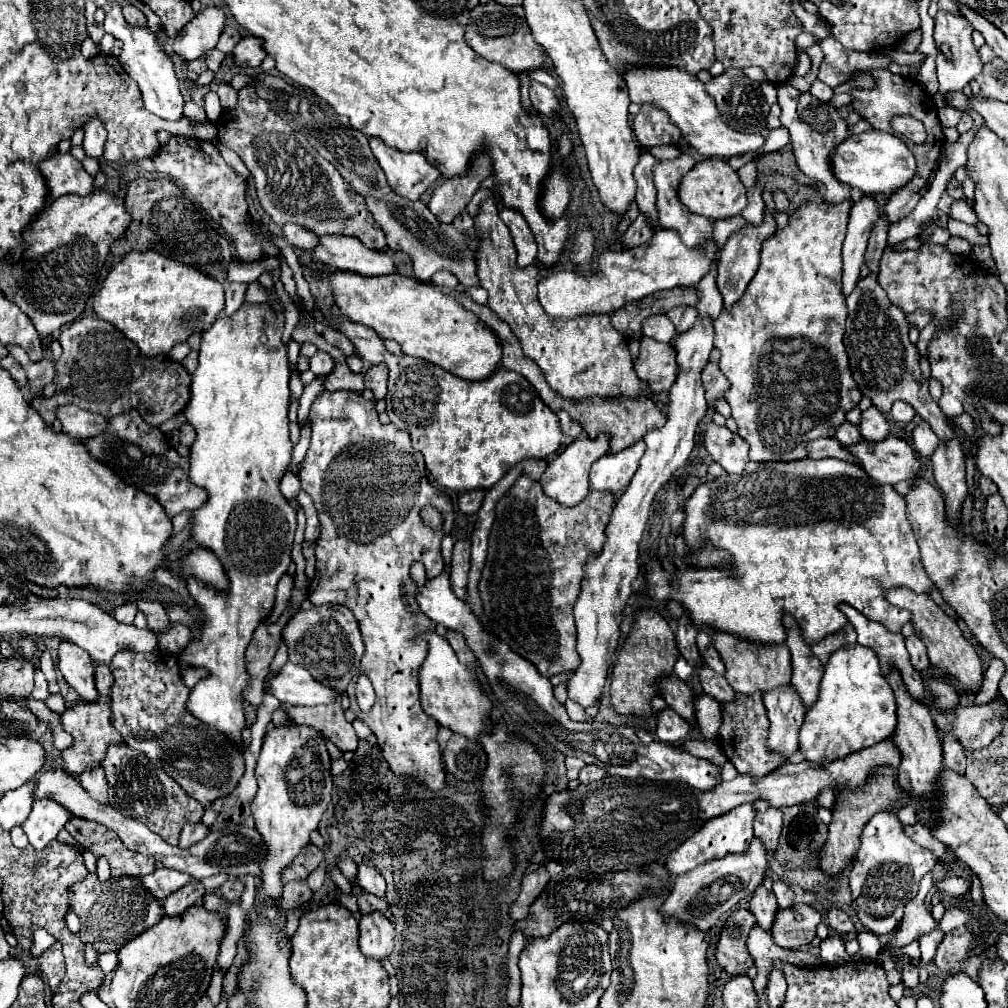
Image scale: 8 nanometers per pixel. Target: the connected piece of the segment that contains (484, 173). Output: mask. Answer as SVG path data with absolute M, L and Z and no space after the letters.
M487 155L475 157L475 161L469 167L467 177L453 177L453 179L443 179L429 201L429 209L435 215L439 223L451 223L457 213L461 213L475 191L479 189L481 181L491 175L491 161Z

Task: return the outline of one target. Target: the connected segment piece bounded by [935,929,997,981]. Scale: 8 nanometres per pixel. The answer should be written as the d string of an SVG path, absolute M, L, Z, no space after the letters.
M953 929L939 943L937 955L935 955L935 965L945 973L963 971L977 981L979 963L985 957L995 957L997 953L995 953L995 947L989 947L985 951L969 953L971 949L973 949L973 935L965 929Z

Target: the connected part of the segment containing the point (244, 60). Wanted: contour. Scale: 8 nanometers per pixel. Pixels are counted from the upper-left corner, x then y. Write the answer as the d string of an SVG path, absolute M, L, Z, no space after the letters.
M247 35L247 37L243 37L243 39L235 45L233 55L235 55L235 61L237 61L239 67L245 67L245 65L249 65L249 67L259 67L267 53L265 53L265 49L263 49L263 43L261 43L257 37Z

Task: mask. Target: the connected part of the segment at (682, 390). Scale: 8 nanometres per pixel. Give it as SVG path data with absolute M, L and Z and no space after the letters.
M713 261L711 273L699 281L697 287L697 321L695 325L681 333L675 339L675 351L677 351L677 361L679 361L679 373L673 389L669 391L669 411L667 411L667 423L657 429L649 431L645 435L645 455L639 461L639 469L625 489L625 493L619 497L611 523L607 525L607 541L601 547L599 555L591 555L591 561L585 565L585 577L581 581L581 593L575 603L575 623L577 623L577 653L579 653L579 667L573 669L573 675L567 679L567 695L575 703L579 703L583 709L595 705L601 697L605 679L609 675L611 663L615 649L619 645L619 617L621 611L625 609L625 603L629 595L633 593L631 583L639 575L639 541L645 531L645 523L649 517L651 503L657 495L657 491L673 477L677 469L681 469L695 445L695 431L697 423L705 417L707 413L707 403L705 403L705 393L701 385L701 371L709 361L709 353L713 349L713 325L711 321L719 317L723 311L723 299L721 293L715 285L717 277L717 265Z

